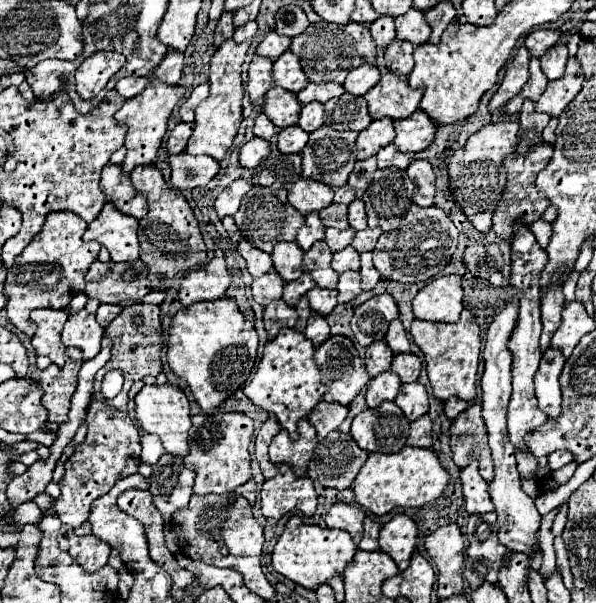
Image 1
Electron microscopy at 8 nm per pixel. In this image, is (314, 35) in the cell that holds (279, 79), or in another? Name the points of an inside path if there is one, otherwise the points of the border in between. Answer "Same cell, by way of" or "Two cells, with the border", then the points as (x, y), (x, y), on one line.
Two cells, with the border (290, 48), (290, 51), (300, 58), (300, 65), (309, 81)

